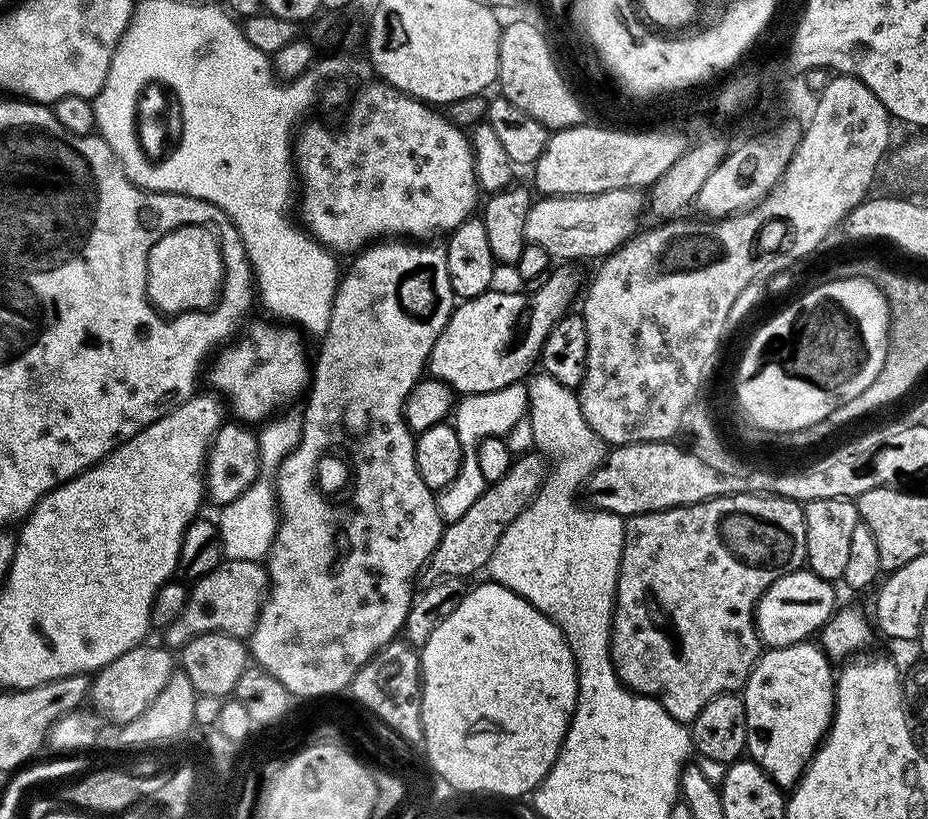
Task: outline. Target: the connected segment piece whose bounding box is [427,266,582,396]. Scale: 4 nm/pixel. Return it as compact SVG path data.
M556 267L548 272L544 285L533 292L489 290L477 296L461 299L452 310L452 317L448 319L448 325L444 327L442 334L438 334L438 342L434 342L432 347L427 366L431 379L442 380L451 386L453 393L466 396L486 394L490 390L502 390L502 386L521 383L533 371L533 369L531 370L532 364L534 368L534 365L539 361L540 351L550 334L550 330L559 322L561 316L571 309L568 307L572 304L572 298L576 291L578 294L582 288L579 274L572 269L575 267Z

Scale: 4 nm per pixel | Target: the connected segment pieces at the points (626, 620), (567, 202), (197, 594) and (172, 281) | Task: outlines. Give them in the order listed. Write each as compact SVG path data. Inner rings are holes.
M737 492L730 496L715 496L690 506L678 506L629 516L624 521L624 528L624 547L621 550L621 564L617 572L612 633L609 638L612 665L625 688L637 692L639 696L651 696L666 710L666 714L670 714L679 724L688 726L694 718L698 718L706 702L718 698L723 692L739 693L748 681L750 670L756 665L756 658L762 651L762 641L760 635L756 633L756 603L778 578L791 572L801 571L806 564L804 504L771 494Z
M623 188L622 190L606 190L602 194L586 194L585 196L546 196L533 199L532 209L526 214L526 241L534 246L542 246L549 258L560 262L576 262L572 260L588 260L591 256L603 258L609 252L616 251L621 244L632 239L637 231L636 219L640 211L646 208L646 196L639 188Z
M227 558L221 560L218 567L210 570L210 574L191 585L182 614L178 614L178 618L174 618L174 622L170 622L170 626L163 629L163 643L169 649L179 650L186 642L190 642L190 638L207 632L225 632L241 638L251 637L267 590L268 569L261 561Z
M184 224L181 228L170 230L154 246L146 262L146 290L153 308L165 317L180 316L183 312L202 312L217 303L222 291L225 274L224 259L220 253L220 241L213 229L203 224Z

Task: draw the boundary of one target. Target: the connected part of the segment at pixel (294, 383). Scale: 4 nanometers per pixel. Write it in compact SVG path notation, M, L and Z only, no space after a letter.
M271 319L256 320L245 323L242 331L231 342L223 345L215 353L214 359L207 365L206 380L213 393L222 398L227 411L232 412L237 421L243 422L248 426L260 426L277 415L285 406L291 402L295 396L303 397L309 387L312 378L313 365L310 363L310 352L304 345L306 336L301 329L295 326L281 326Z

